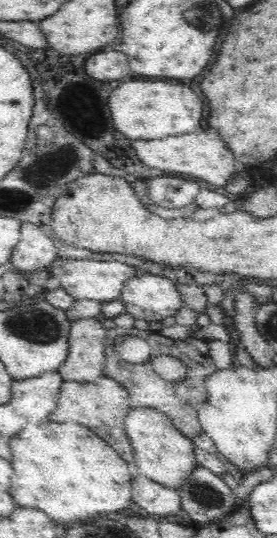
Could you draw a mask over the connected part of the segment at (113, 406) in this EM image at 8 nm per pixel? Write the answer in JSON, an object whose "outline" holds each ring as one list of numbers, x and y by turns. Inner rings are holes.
{"outline":[[103,376,95,380,95,382,63,381,61,390,59,390,57,408,49,414,48,420,58,423,71,421,90,428,95,434,105,440,109,446,113,447,115,451,119,452,119,457,121,457,121,459,125,460,125,462,129,462,128,466,131,468,131,474,137,476,137,474,135,474,137,467,133,454,133,445,131,445,131,441,129,441,124,427,124,420,127,418,129,411,129,401,127,401,125,388,112,378]]}

